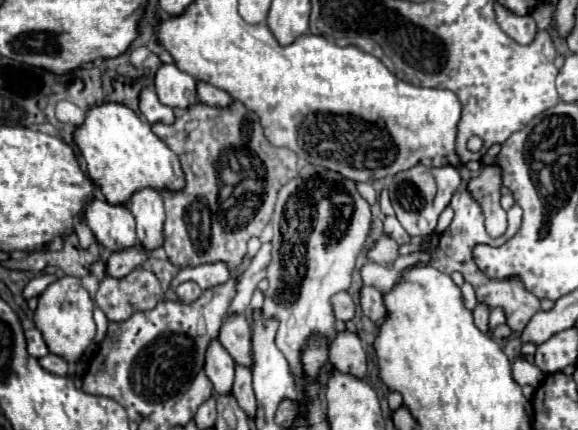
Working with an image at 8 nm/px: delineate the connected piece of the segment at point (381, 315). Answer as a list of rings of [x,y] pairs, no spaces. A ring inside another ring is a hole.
[[[364,286],[364,288],[362,288],[360,306],[362,306],[362,312],[364,312],[376,326],[380,326],[380,324],[386,320],[386,316],[388,316],[388,310],[386,310],[386,306],[384,306],[382,294],[380,294],[376,288],[372,288],[372,286]]]

